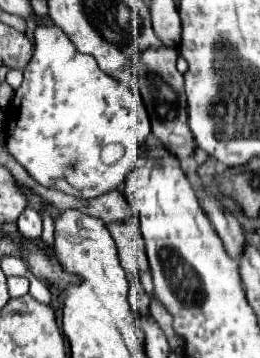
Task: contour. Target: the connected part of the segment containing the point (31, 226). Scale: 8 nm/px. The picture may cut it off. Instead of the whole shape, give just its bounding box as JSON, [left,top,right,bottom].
[17,209,41,239]

